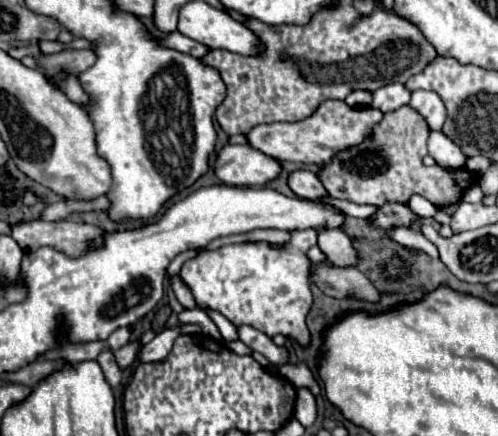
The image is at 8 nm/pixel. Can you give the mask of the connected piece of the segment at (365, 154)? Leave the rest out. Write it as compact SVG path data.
M411 106L387 112L383 114L383 120L373 126L371 138L357 146L335 152L331 160L321 166L319 180L333 198L349 200L355 204L379 206L387 200L407 202L413 194L421 194L437 208L451 206L463 198L465 190L473 186L479 176L467 168L447 170L439 164L425 166L423 158L427 156L429 132L431 130L427 120Z

